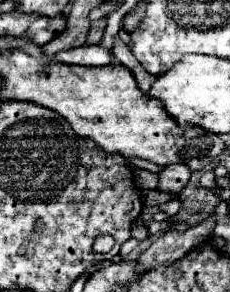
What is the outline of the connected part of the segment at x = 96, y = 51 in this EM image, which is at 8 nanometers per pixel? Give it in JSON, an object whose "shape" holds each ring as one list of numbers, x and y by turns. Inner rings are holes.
{"shape":[[100,44,96,46,78,46,66,52,58,52,54,60,64,62,64,64,80,64,80,66,108,66,112,62,110,54,106,48]]}

